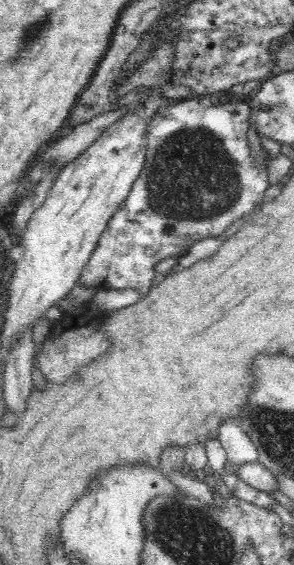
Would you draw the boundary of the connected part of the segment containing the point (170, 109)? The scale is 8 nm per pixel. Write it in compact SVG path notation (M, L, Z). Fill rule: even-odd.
M190 96L186 99L181 99L176 102L169 102L166 106L159 107L153 119L149 121L148 133L146 134L145 163L139 177L133 182L128 196L122 203L122 207L117 209L113 217L109 220L107 227L100 235L97 247L93 250L91 257L87 260L85 267L82 269L79 284L85 288L94 289L137 289L140 294L146 295L153 288L152 281L157 277L154 267L163 260L173 258L178 260L182 255L185 255L195 242L201 241L206 237L219 237L223 235L237 219L244 218L253 212L260 204L263 204L265 191L269 189L269 171L267 170L268 161L262 159L256 161L251 157L251 149L247 138L248 128L250 127L249 103L246 101L229 101L227 104L205 105L199 97Z

